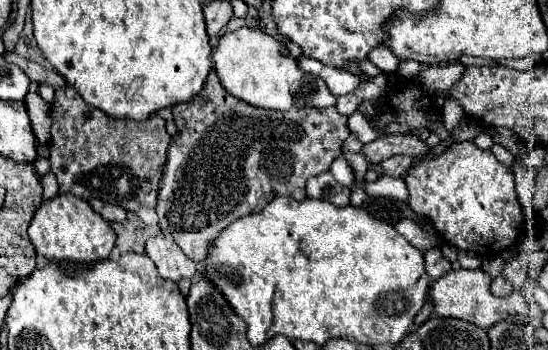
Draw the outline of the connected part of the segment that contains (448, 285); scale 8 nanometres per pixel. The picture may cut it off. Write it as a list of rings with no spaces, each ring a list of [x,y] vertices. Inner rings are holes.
[[[450,270],[444,274],[444,278],[438,278],[428,288],[428,300],[434,304],[434,316],[440,318],[458,318],[472,322],[480,328],[488,328],[494,322],[500,322],[502,318],[508,318],[508,314],[528,314],[530,308],[526,304],[526,298],[520,290],[514,290],[508,298],[494,298],[490,292],[492,278],[484,270]]]

